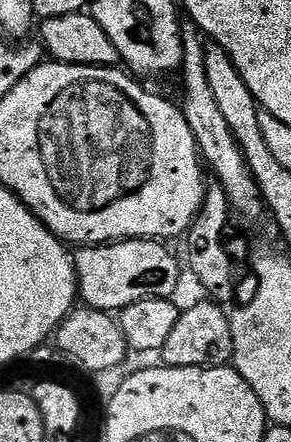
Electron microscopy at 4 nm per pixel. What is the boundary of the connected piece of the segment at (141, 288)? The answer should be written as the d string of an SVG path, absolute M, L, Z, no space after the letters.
M133 239L79 248L72 260L81 302L89 309L119 311L155 297L171 298L180 281L182 265L177 254L164 245L167 244L156 239Z

